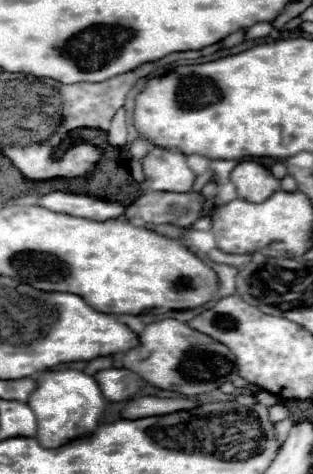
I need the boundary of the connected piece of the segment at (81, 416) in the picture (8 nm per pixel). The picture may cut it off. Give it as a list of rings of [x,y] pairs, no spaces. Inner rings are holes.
[[[65,368],[41,372],[37,388],[27,398],[27,406],[37,418],[35,438],[39,444],[43,444],[43,448],[55,448],[55,444],[63,444],[67,436],[83,436],[83,432],[95,432],[105,408],[105,400],[93,376]]]

